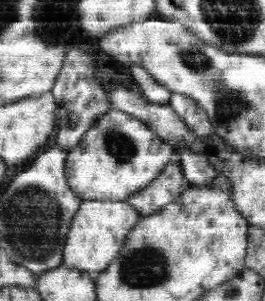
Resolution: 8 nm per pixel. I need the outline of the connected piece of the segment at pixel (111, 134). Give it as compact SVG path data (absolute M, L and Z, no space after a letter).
M110 109L92 125L82 137L80 144L68 150L65 174L71 190L85 200L128 200L129 196L150 185L154 179L174 160L175 152L165 145L146 123L132 114Z

